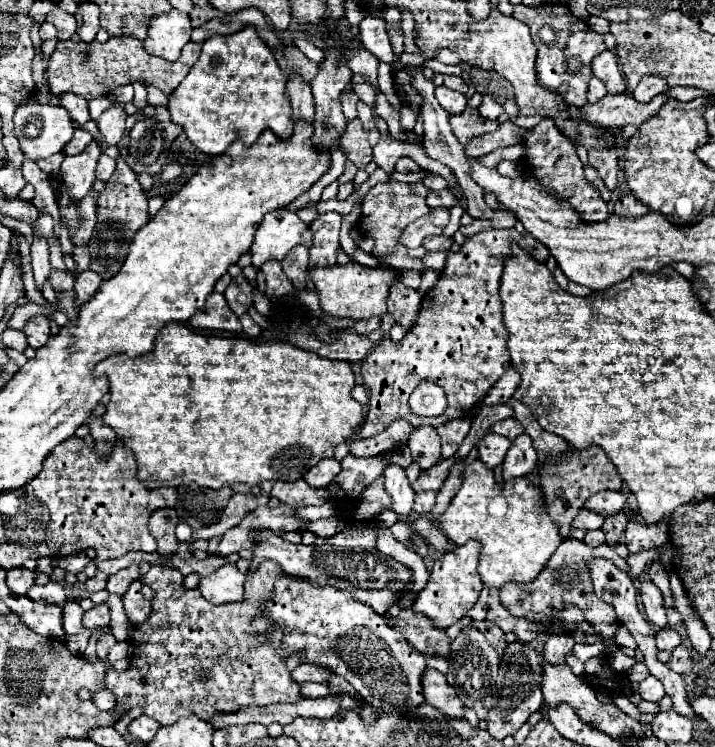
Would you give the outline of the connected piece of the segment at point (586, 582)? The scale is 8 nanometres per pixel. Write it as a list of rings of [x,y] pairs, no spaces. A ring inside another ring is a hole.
[[[564,540],[558,546],[558,550],[552,554],[552,558],[548,560],[548,564],[538,574],[536,580],[532,580],[528,584],[504,584],[502,592],[500,592],[500,602],[508,608],[508,612],[512,616],[524,616],[526,612],[538,612],[538,614],[554,616],[558,610],[562,610],[564,604],[576,604],[578,608],[584,610],[586,620],[594,626],[592,634],[614,636],[614,632],[618,628],[618,618],[614,614],[614,608],[610,604],[602,602],[598,596],[594,596],[594,590],[592,590],[592,578],[588,572],[588,562],[594,556],[602,556],[602,558],[608,558],[614,562],[622,562],[622,570],[626,570],[626,560],[616,556],[616,552],[612,552],[612,548],[608,548],[606,544],[602,544],[598,548],[590,548],[580,540]]]

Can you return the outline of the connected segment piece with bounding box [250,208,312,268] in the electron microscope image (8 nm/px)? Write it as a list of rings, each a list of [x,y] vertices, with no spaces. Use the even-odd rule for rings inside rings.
[[[280,208],[268,212],[266,226],[260,226],[260,234],[252,244],[252,266],[260,268],[266,260],[282,260],[296,244],[312,246],[310,228],[298,218],[296,212]]]

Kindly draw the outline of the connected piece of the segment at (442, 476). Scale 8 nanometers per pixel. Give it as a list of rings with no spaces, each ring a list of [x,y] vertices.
[[[456,456],[448,458],[448,460],[440,460],[436,466],[428,468],[428,470],[422,470],[420,478],[412,484],[414,490],[434,490],[438,492],[444,484],[444,480],[448,478],[450,474],[450,468],[456,464]]]

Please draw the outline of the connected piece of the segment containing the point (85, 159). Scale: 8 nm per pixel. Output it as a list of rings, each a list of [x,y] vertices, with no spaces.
[[[92,142],[82,154],[78,156],[66,156],[62,162],[62,180],[66,182],[72,200],[80,200],[88,194],[92,188],[92,182],[96,180],[94,170],[100,158],[100,146],[98,142]]]

